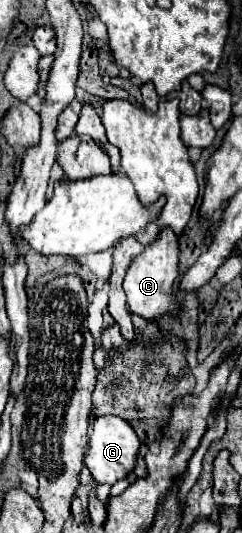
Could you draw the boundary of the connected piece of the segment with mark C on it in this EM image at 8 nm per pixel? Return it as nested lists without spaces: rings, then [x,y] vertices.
[[[167,227],[159,233],[159,239],[153,245],[149,245],[139,257],[133,259],[125,275],[123,289],[127,293],[129,311],[147,321],[159,321],[163,315],[177,315],[181,311],[181,303],[173,295],[173,285],[177,277],[179,277],[179,243],[177,235]]]

